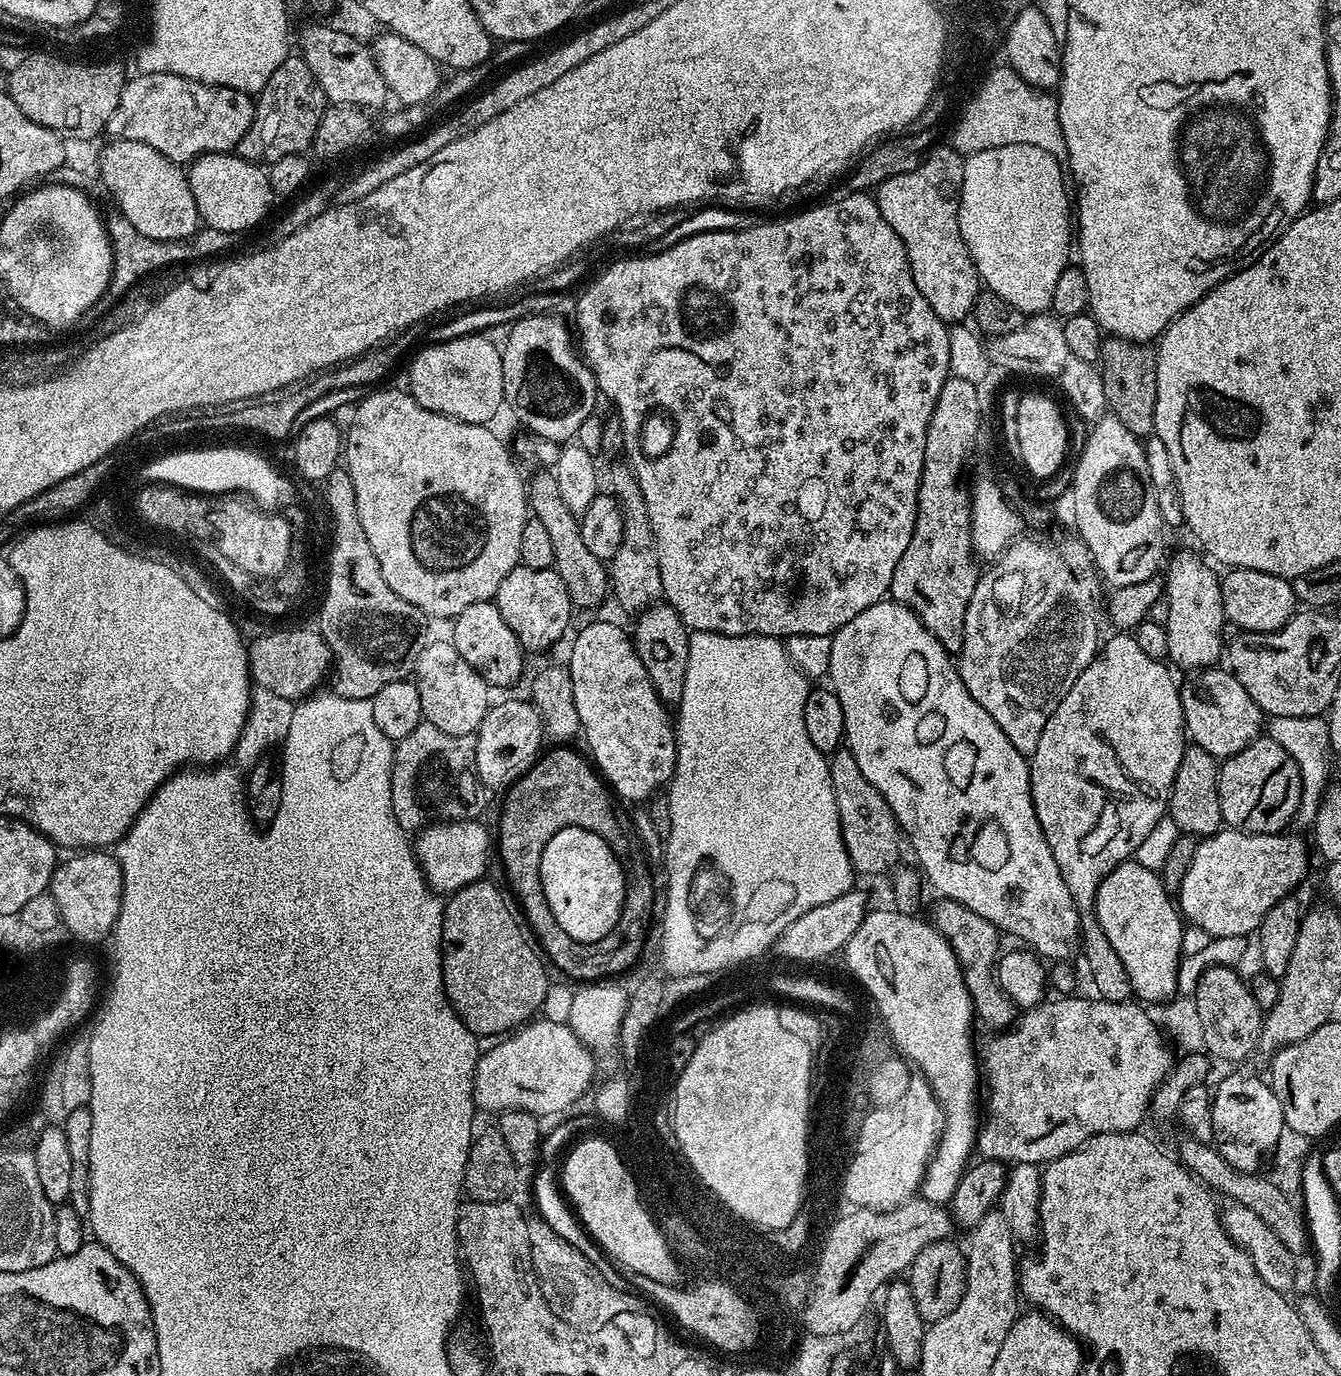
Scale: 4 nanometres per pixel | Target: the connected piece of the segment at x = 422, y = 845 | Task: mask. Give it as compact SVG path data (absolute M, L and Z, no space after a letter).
M479 819L429 823L414 840L416 860L428 879L428 887L437 894L453 894L468 883L481 879L488 868L488 834L489 829L481 824Z

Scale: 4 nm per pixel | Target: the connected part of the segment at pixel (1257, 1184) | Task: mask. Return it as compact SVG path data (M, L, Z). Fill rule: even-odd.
M1188 1138L1188 1141L1181 1146L1178 1159L1196 1179L1201 1180L1213 1193L1221 1192L1222 1195L1229 1196L1229 1201L1254 1210L1254 1213L1262 1218L1266 1226L1286 1244L1287 1250L1292 1251L1297 1258L1303 1257L1304 1251L1306 1253L1309 1251L1310 1239L1304 1212L1297 1207L1292 1198L1282 1194L1271 1179L1267 1180L1264 1174L1249 1174L1232 1168L1215 1147L1195 1138Z

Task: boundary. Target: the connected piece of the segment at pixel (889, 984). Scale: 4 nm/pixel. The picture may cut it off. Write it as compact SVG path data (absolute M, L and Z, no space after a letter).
M899 910L869 911L864 920L854 930L842 949L842 957L848 963L856 980L872 995L876 1008L880 1011L879 1019L886 1029L892 1044L915 1067L919 1075L928 1081L936 1100L940 1103L940 1141L932 1153L932 1161L920 1184L919 1195L936 1204L947 1205L951 1201L958 1182L964 1177L966 1169L974 1156L976 1133L978 1131L978 1100L976 1091L982 1088L982 1068L978 1063L978 1052L972 1049L972 1022L974 1013L971 994L967 992L963 972L950 942L927 919L919 920L916 914Z

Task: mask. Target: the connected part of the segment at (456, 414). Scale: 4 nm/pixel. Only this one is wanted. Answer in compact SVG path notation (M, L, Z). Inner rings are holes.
M473 334L432 342L429 348L421 347L411 357L413 360L408 368L406 388L418 406L467 424L487 425L492 422L488 420L499 414L500 407L503 409L506 401L501 349L497 341L495 344L486 337L484 334Z

